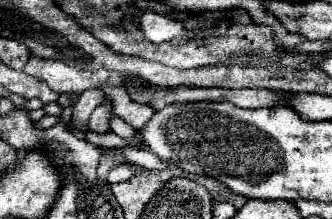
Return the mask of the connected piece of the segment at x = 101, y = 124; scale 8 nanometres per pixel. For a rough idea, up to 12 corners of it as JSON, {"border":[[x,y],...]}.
{"border":[[103,101],[89,119],[89,127],[97,133],[109,131],[111,103]]}

